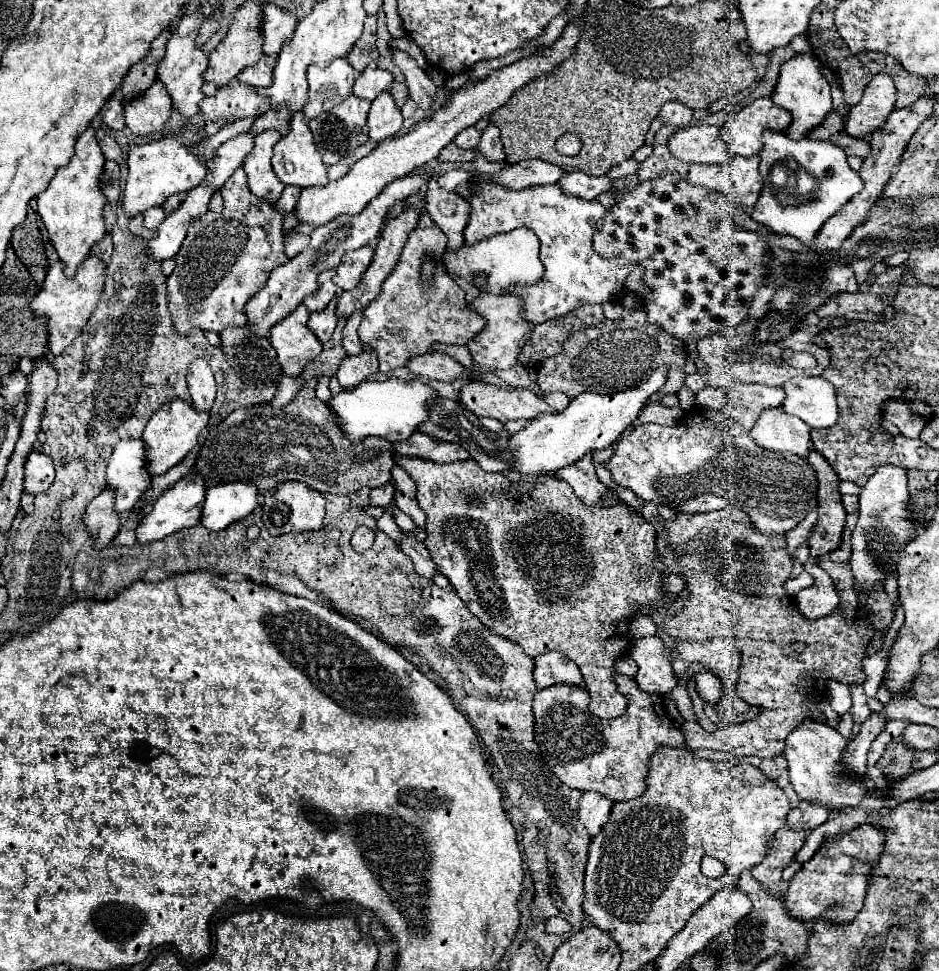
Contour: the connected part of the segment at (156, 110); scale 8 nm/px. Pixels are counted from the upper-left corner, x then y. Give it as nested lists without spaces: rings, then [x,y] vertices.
[[[154,81],[152,87],[142,97],[124,103],[124,109],[126,109],[126,127],[138,137],[148,137],[164,133],[172,105],[166,89],[162,89],[158,81]]]

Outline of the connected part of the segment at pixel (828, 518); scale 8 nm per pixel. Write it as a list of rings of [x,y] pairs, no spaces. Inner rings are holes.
[[[810,453],[808,463],[818,475],[818,523],[810,533],[810,555],[826,555],[842,545],[842,531],[846,525],[846,511],[838,493],[838,475],[820,453]]]

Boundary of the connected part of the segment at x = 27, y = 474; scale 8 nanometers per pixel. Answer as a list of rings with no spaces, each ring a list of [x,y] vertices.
[[[32,451],[26,457],[24,465],[24,493],[40,493],[46,491],[54,481],[54,465],[52,459],[40,451]]]

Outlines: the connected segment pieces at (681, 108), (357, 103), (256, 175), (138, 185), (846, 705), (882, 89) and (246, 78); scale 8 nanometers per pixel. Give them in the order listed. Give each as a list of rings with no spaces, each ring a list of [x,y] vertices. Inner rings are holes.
[[[668,101],[664,103],[662,111],[660,111],[660,117],[664,119],[664,123],[668,125],[676,125],[676,127],[684,127],[690,123],[694,115],[694,109],[690,109],[688,105],[684,103],[678,103],[678,101]]]
[[[350,95],[340,105],[336,105],[334,109],[330,109],[330,111],[326,111],[326,113],[308,121],[308,127],[314,135],[316,149],[322,153],[324,165],[336,165],[344,155],[354,153],[356,147],[360,147],[368,141],[368,133],[366,133],[368,109],[370,109],[370,101]]]
[[[268,129],[266,133],[256,137],[256,145],[244,161],[244,171],[248,175],[250,191],[268,203],[276,203],[284,191],[284,185],[278,181],[278,177],[274,177],[270,165],[272,149],[278,141],[280,141],[280,133]]]
[[[192,125],[184,127],[182,135],[166,135],[156,143],[132,145],[128,149],[128,177],[122,199],[122,209],[128,217],[138,217],[146,209],[162,205],[174,193],[186,193],[194,189],[202,177],[206,177],[206,165],[200,163],[200,159],[190,151],[192,145],[202,141],[202,135],[204,131],[198,125]]]
[[[830,681],[828,683],[828,701],[832,705],[832,709],[838,715],[844,715],[850,711],[852,707],[852,699],[850,699],[850,689],[848,685],[842,685],[838,681]]]
[[[878,73],[866,85],[862,99],[848,109],[846,133],[862,139],[864,135],[878,129],[892,113],[896,103],[894,81],[886,73]]]
[[[260,57],[258,65],[254,65],[254,69],[244,69],[236,79],[244,85],[252,85],[252,87],[266,87],[272,81],[272,69],[276,65],[278,57]]]

